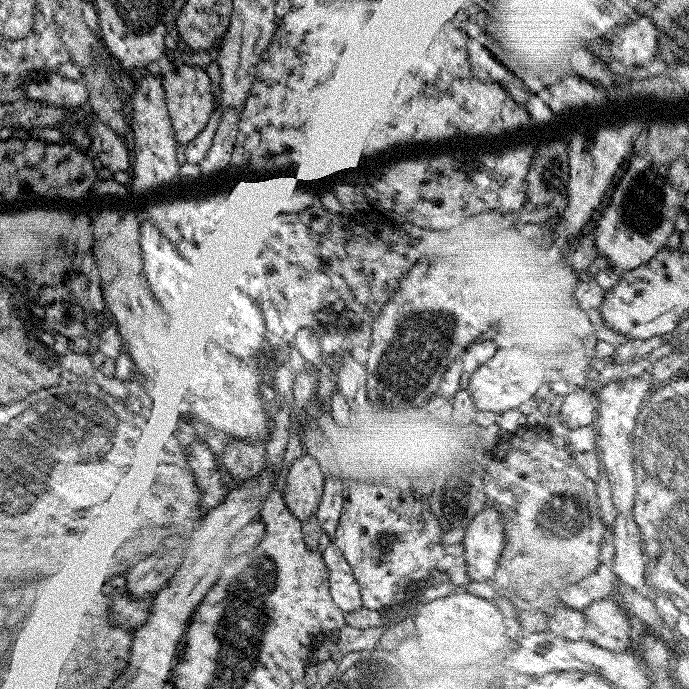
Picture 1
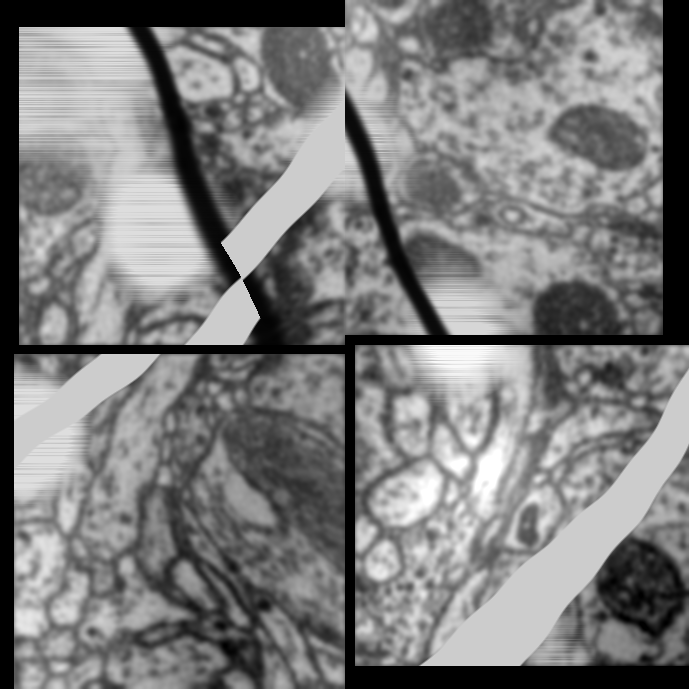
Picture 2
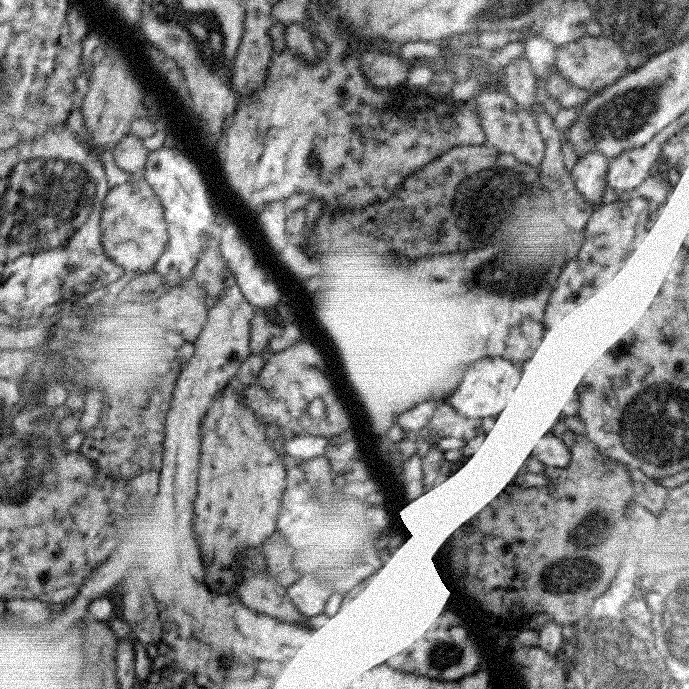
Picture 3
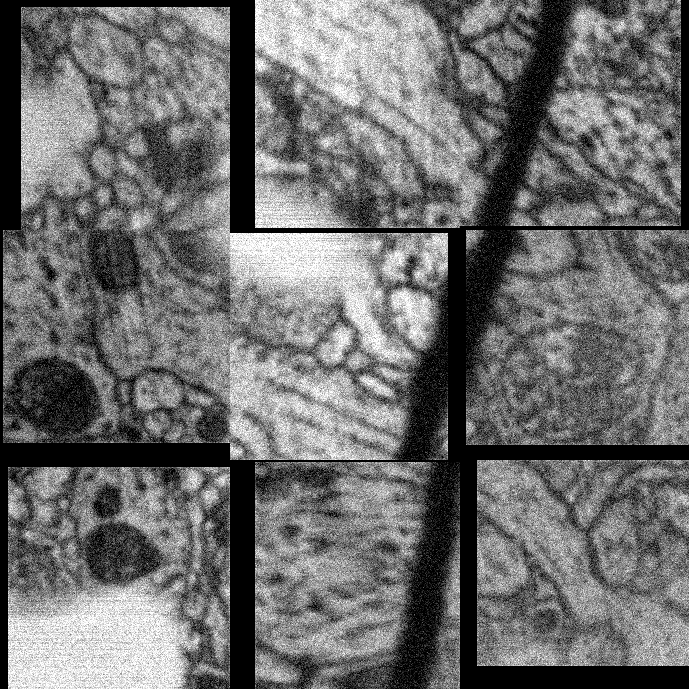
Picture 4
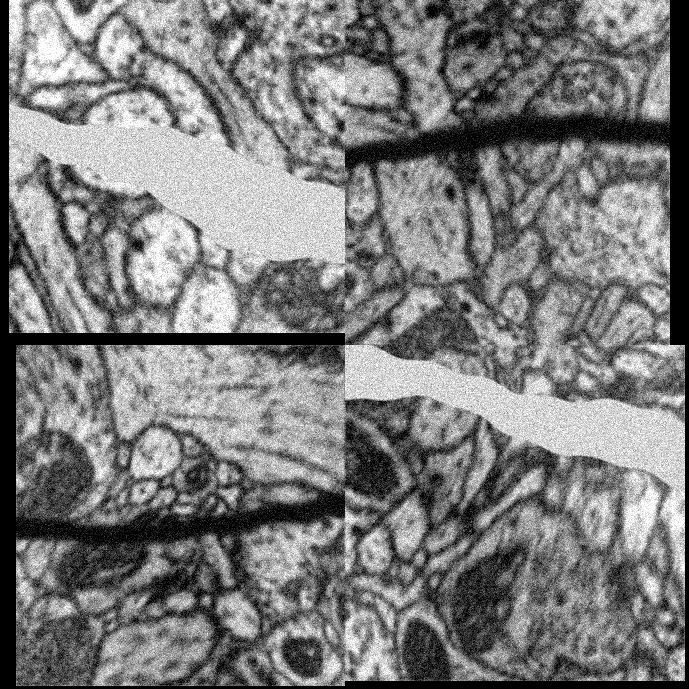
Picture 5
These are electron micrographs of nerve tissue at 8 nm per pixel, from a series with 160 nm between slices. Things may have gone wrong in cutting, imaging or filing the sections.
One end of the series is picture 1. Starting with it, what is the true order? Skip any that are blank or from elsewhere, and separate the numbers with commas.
1, 2, 3, 5, 4

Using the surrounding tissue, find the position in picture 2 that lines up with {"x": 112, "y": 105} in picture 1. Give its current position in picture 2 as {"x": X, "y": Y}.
{"x": 548, "y": 408}

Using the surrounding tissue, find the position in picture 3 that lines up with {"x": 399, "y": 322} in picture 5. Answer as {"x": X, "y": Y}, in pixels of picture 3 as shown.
{"x": 277, "y": 643}

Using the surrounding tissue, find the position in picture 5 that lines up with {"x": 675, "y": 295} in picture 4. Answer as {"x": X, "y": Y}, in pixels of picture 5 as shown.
{"x": 657, "y": 8}

